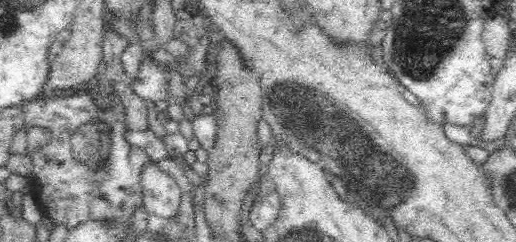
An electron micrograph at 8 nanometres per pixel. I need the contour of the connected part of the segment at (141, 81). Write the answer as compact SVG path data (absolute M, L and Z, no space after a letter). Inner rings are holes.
M149 56L142 59L138 72L134 78L131 78L128 88L134 96L142 98L146 104L158 102L158 100L165 100L168 95L164 90L168 80L169 74Z

